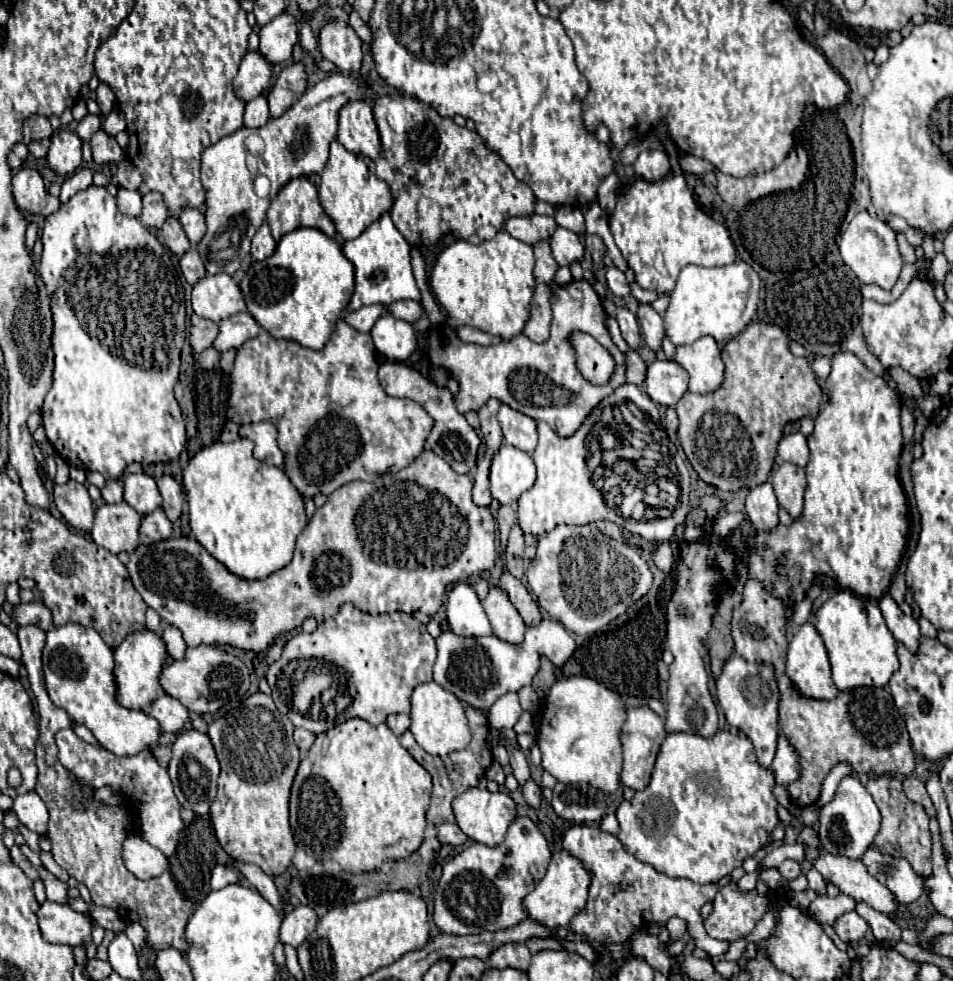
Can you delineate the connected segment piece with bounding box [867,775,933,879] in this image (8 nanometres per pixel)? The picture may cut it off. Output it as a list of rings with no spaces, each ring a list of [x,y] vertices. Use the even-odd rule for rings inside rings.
[[[881,775],[873,777],[867,783],[867,791],[875,799],[879,811],[881,811],[881,831],[875,837],[873,847],[881,853],[887,853],[895,859],[907,859],[913,867],[913,871],[927,879],[933,869],[931,869],[931,831],[929,831],[929,815],[925,809],[913,801],[909,801],[901,789],[901,781],[891,777],[891,775]]]

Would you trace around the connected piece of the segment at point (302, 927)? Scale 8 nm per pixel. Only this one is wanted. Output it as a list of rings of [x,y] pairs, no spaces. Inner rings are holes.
[[[307,905],[293,907],[293,911],[287,913],[283,923],[281,923],[279,941],[281,943],[289,943],[293,947],[299,947],[299,943],[303,943],[303,939],[311,931],[315,931],[317,921],[319,921],[319,917],[311,907],[307,907]]]

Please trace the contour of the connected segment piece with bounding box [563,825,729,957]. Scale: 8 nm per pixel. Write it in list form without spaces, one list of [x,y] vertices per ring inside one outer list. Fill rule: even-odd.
[[[573,825],[563,837],[563,847],[587,867],[589,875],[593,875],[587,905],[571,919],[569,931],[587,937],[587,941],[595,947],[603,947],[605,943],[625,943],[633,929],[649,927],[651,923],[665,925],[669,917],[677,915],[687,921],[687,929],[695,941],[695,947],[703,949],[709,957],[721,957],[727,953],[729,941],[717,941],[709,937],[701,917],[701,907],[715,897],[715,891],[719,891],[715,883],[699,885],[691,879],[671,879],[661,875],[651,865],[639,863],[633,855],[621,849],[623,845],[615,835],[591,825]]]

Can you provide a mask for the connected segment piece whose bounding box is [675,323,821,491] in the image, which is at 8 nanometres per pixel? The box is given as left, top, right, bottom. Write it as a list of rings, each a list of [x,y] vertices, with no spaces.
[[[751,323],[745,331],[741,331],[735,339],[731,339],[723,347],[723,363],[725,363],[725,381],[723,387],[711,395],[695,395],[687,393],[677,403],[679,413],[679,443],[691,461],[697,475],[723,491],[737,491],[741,487],[757,487],[767,481],[769,471],[773,467],[775,447],[783,429],[791,421],[799,421],[803,417],[813,417],[819,413],[821,403],[821,387],[811,371],[811,365],[805,357],[791,355],[787,347],[789,339],[775,325]]]

